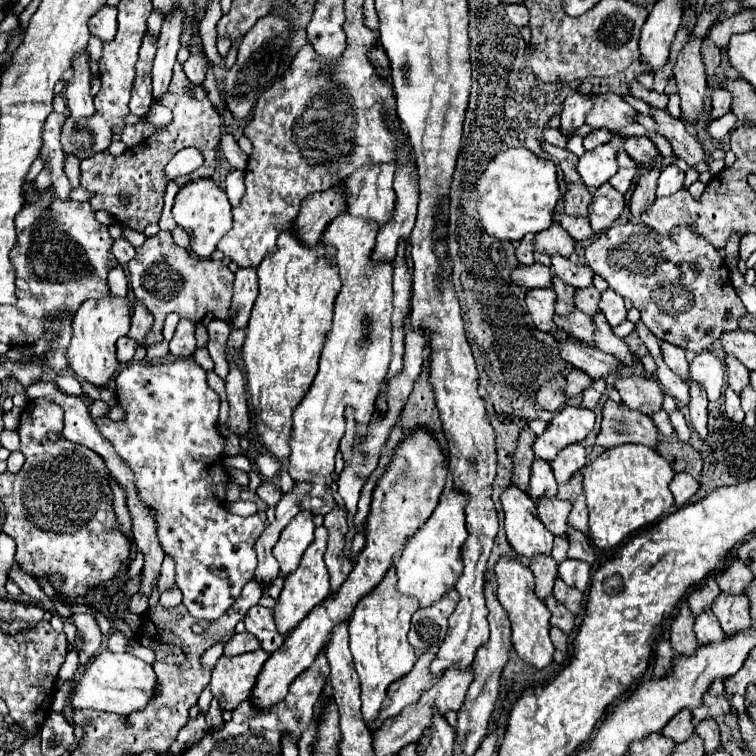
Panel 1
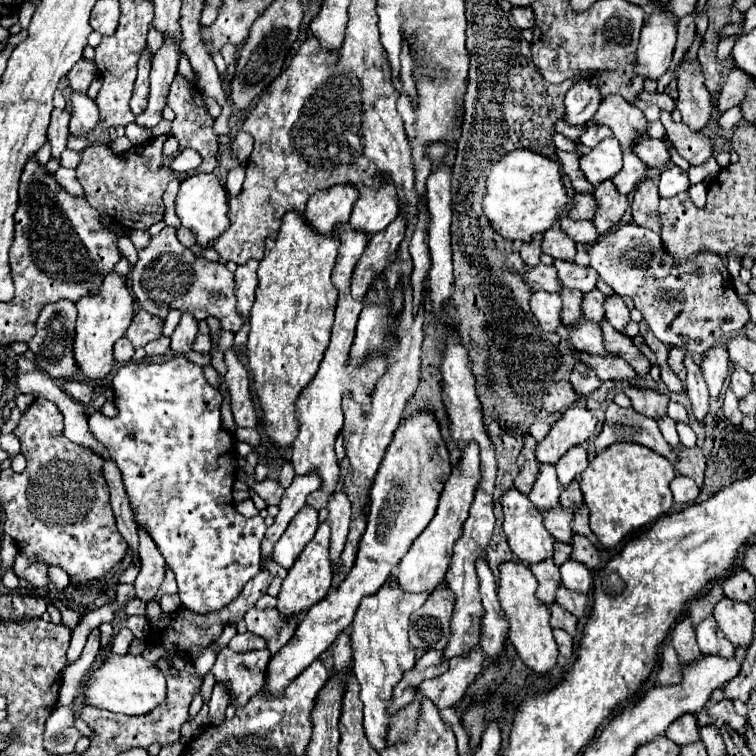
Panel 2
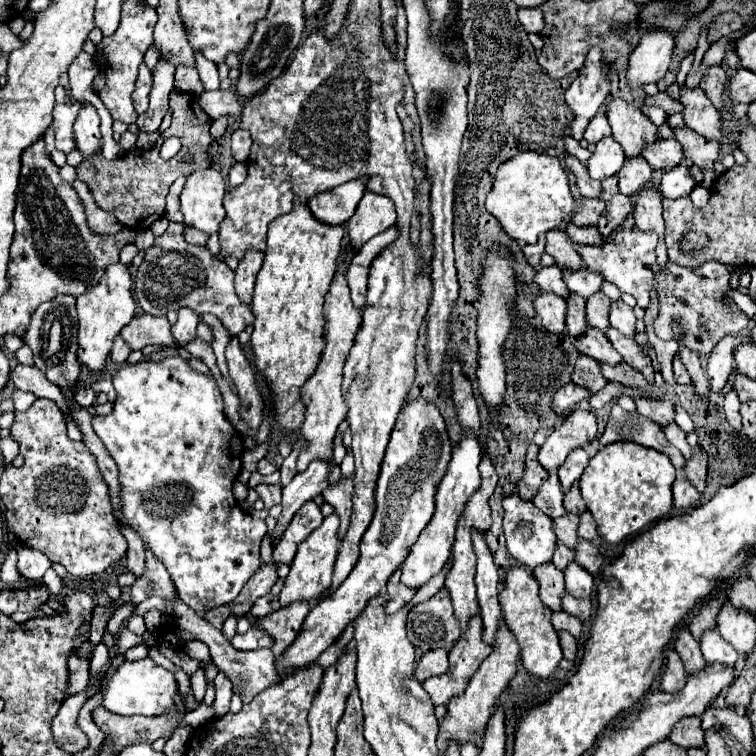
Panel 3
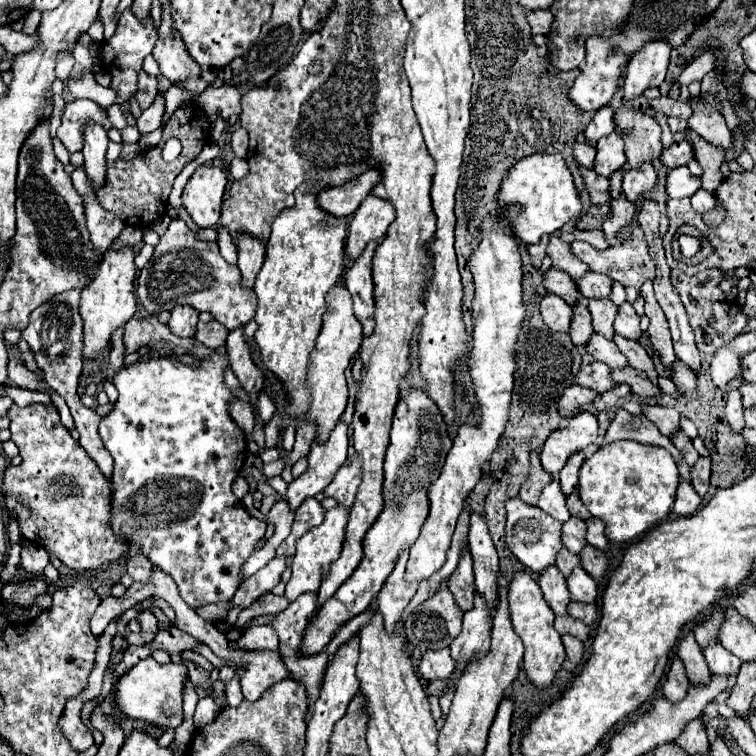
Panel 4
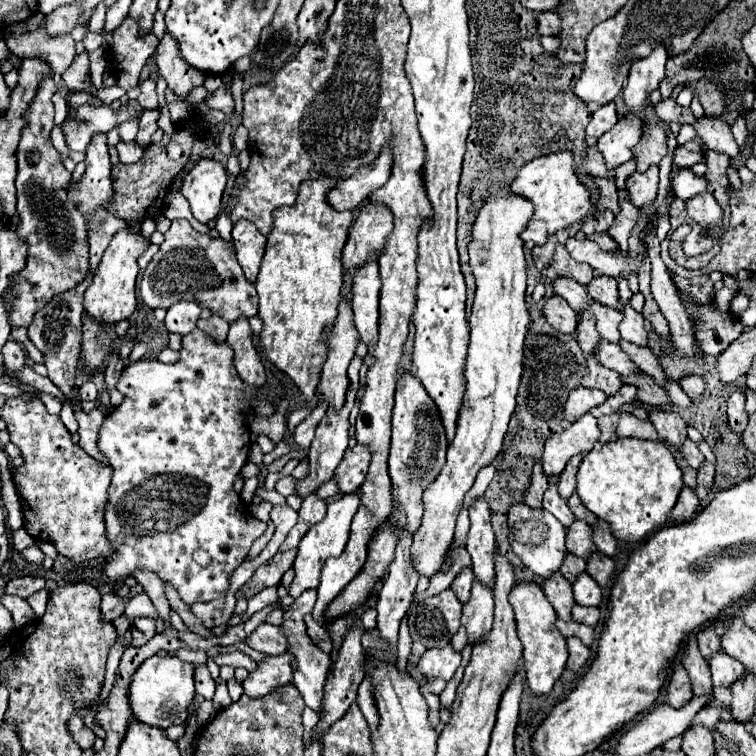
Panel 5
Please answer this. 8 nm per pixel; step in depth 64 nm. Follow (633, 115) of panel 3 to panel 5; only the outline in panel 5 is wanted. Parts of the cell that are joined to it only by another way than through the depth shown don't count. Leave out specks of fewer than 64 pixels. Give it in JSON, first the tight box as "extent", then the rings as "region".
{"extent":[634,122,666,172],"region":[[[644,122],[644,132],[640,144],[634,148],[634,160],[636,160],[636,170],[646,172],[652,164],[658,164],[666,156],[666,132],[660,124],[654,122]]]}

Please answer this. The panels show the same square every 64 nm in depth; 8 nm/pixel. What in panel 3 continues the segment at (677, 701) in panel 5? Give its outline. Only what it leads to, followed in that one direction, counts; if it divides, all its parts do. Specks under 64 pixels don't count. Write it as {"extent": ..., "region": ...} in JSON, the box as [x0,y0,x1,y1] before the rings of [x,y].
{"extent":[662,650,688,692],"region":[[[670,650],[666,656],[666,670],[662,674],[662,690],[664,692],[678,692],[680,688],[684,688],[686,678],[688,678],[688,674],[682,666],[680,656],[674,650]]]}

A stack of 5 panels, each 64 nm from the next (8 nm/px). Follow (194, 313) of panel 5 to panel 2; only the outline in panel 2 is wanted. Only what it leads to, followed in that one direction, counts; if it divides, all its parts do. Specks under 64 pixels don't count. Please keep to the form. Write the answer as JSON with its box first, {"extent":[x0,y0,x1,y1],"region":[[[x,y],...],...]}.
{"extent":[170,312,198,354],"region":[[[186,312],[182,314],[180,318],[180,324],[176,326],[174,334],[172,334],[172,344],[170,344],[170,350],[176,352],[176,354],[186,354],[192,350],[192,344],[194,344],[194,338],[198,334],[198,324],[196,320]]]}

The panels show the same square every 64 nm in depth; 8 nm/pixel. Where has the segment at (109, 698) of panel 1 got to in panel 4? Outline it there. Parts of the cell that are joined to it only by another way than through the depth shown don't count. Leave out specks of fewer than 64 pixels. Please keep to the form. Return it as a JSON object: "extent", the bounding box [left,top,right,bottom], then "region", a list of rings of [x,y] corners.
{"extent":[114,656,188,730],"region":[[[152,656],[140,660],[114,684],[114,704],[128,718],[146,720],[162,730],[182,724],[182,688],[188,670],[182,664],[158,664]]]}

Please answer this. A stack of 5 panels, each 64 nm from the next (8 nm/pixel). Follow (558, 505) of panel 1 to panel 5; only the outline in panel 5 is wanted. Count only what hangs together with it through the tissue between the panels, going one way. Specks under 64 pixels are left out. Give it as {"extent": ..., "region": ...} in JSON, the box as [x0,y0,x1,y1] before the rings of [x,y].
{"extent":[566,520,594,558],"region":[[[574,520],[572,528],[566,530],[566,548],[570,554],[582,558],[588,558],[588,554],[594,550],[592,528],[584,520]]]}

